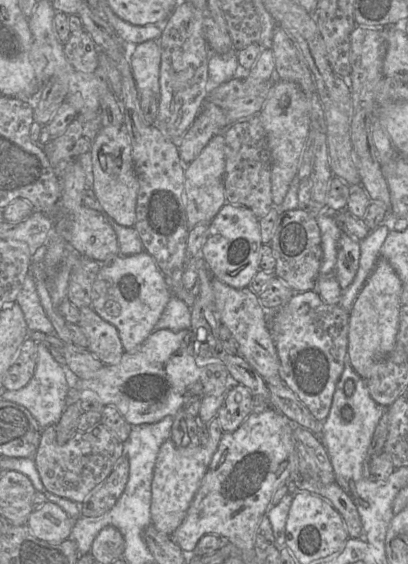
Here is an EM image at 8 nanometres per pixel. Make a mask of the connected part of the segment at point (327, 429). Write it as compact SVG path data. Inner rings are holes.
M347 358L344 371L338 380L333 395L329 414L326 420L321 424L321 435L319 438L330 457L335 474L335 482L350 497L350 482L352 482L355 487L359 487L359 479L365 479L363 476L363 463L369 456L369 447L375 429L381 417L386 413L387 408L388 407L378 404L371 397L367 380L357 374ZM348 380L353 380L355 383L355 391L351 396L346 396L344 392L344 385ZM344 406L350 406L353 410L353 418L351 421L345 421L341 416L341 409Z

